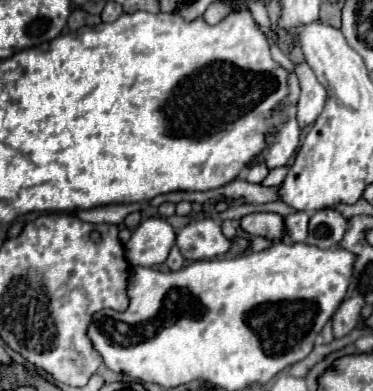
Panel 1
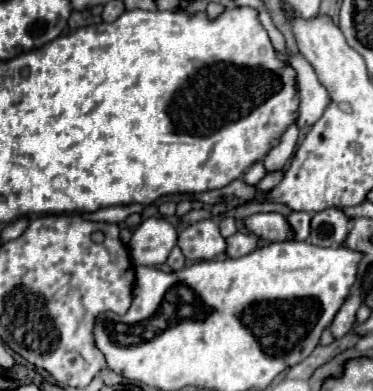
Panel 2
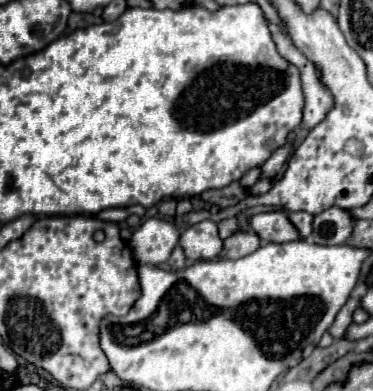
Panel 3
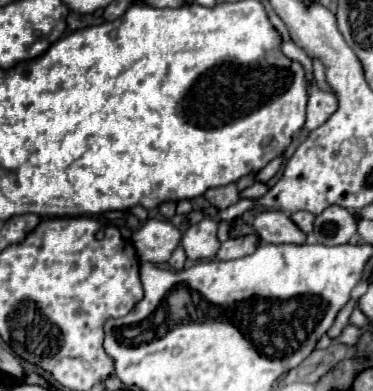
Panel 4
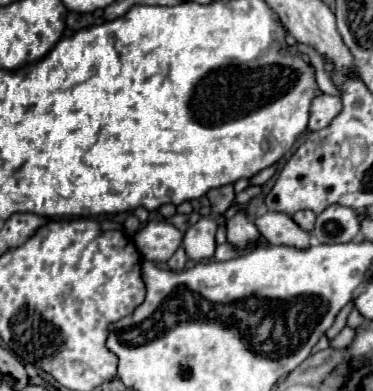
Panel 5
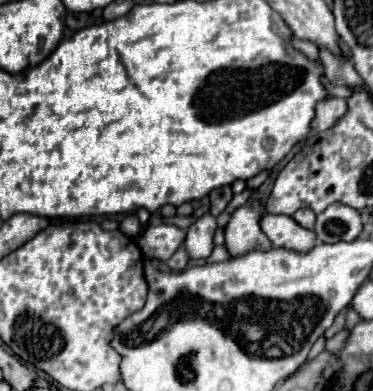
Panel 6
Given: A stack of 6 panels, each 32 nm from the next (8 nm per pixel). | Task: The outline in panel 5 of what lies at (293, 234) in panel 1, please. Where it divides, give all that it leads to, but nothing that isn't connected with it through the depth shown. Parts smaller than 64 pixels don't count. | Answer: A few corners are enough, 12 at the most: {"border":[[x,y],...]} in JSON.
{"border":[[300,210],[292,216],[300,228],[312,232],[314,228],[310,210]]}

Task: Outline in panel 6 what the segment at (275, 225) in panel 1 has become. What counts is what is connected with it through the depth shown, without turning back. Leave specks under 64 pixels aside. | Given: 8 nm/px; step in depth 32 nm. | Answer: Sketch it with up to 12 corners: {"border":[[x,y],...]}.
{"border":[[264,214],[260,228],[278,248],[308,252],[312,230],[290,216]]}

